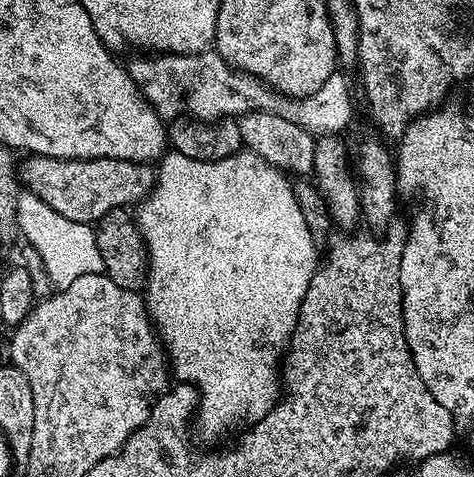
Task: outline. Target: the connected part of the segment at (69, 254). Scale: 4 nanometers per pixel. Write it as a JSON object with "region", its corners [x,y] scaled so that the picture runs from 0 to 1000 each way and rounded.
{"region":[[[65,403],[40,405],[34,453],[38,455],[38,491],[44,497],[55,497],[51,501],[53,514],[76,520],[76,526],[84,528],[84,539],[93,549],[93,562],[99,566],[99,574],[116,606],[124,608],[141,602],[173,577],[207,574],[217,568],[215,547],[205,541],[198,484],[184,468],[127,457],[120,444],[112,442],[93,419]]]}

